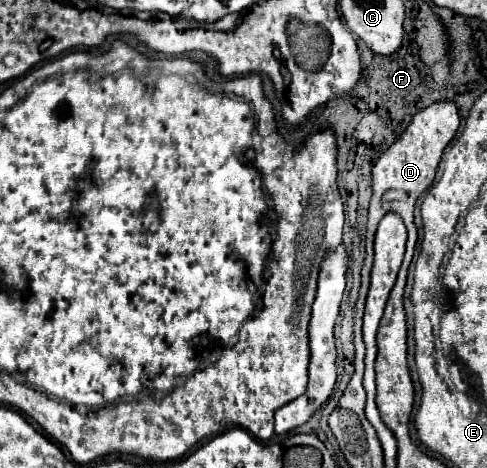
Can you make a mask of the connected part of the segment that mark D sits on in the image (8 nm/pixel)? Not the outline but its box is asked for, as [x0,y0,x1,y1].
[366,102,460,322]

